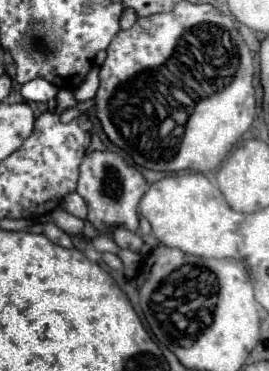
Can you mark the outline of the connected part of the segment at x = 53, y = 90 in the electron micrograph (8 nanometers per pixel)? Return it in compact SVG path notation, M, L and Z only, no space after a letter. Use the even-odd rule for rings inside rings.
M34 78L26 84L22 84L20 94L26 102L48 102L50 98L54 98L58 94L58 88L44 78Z

